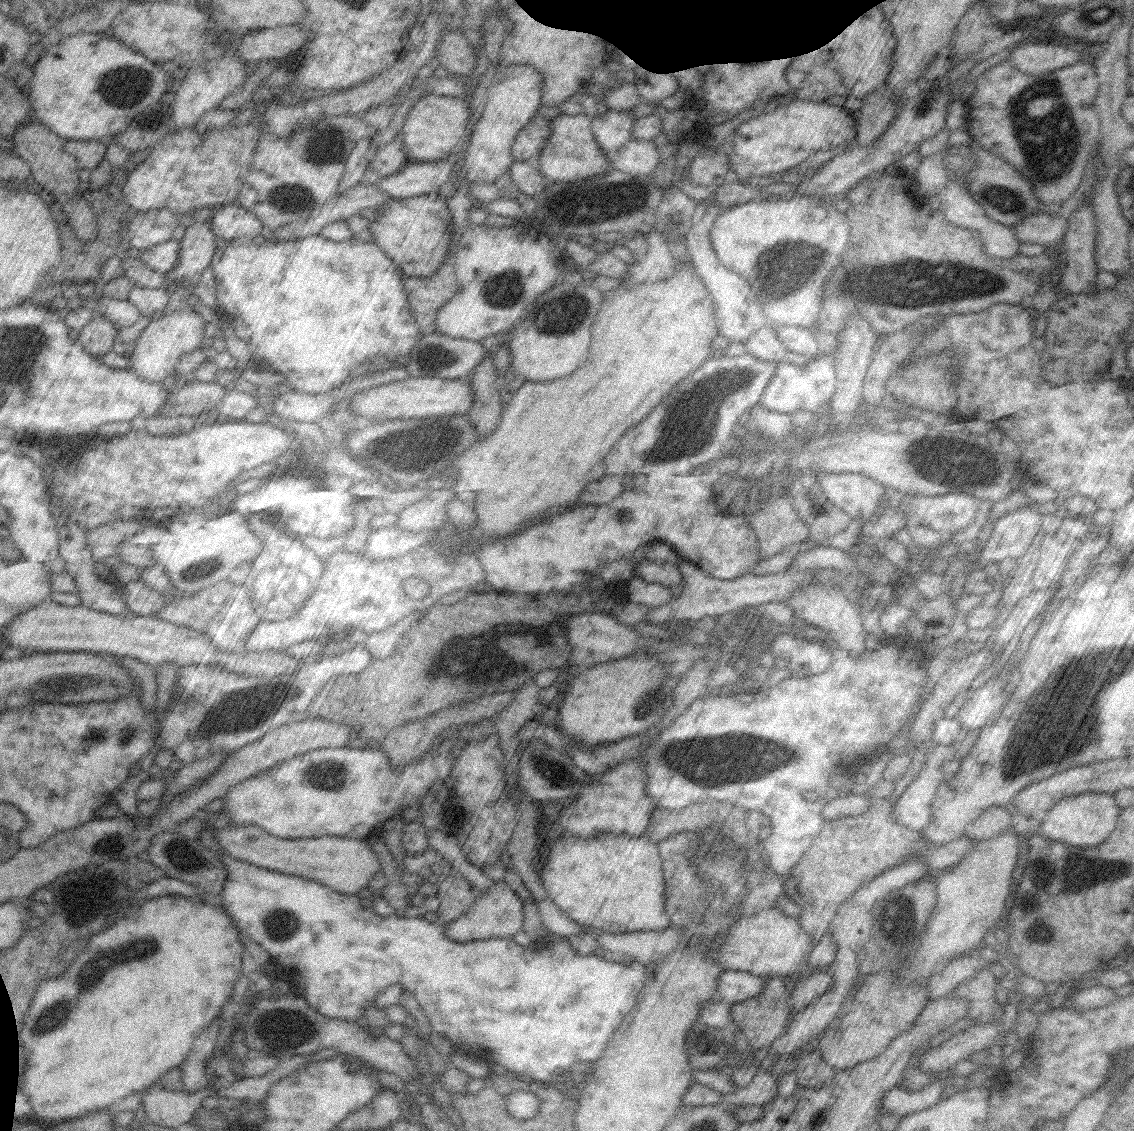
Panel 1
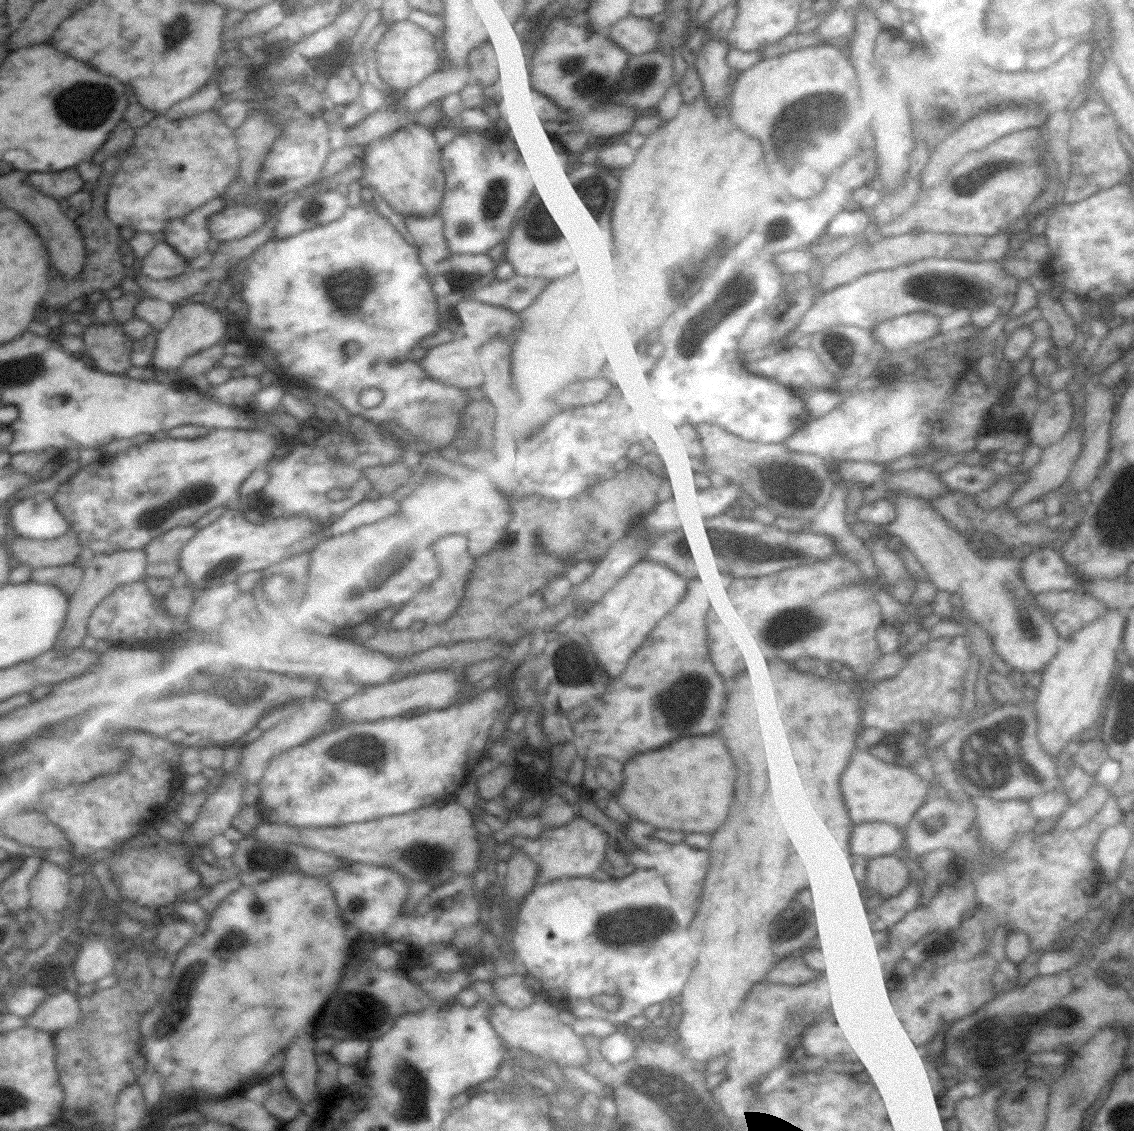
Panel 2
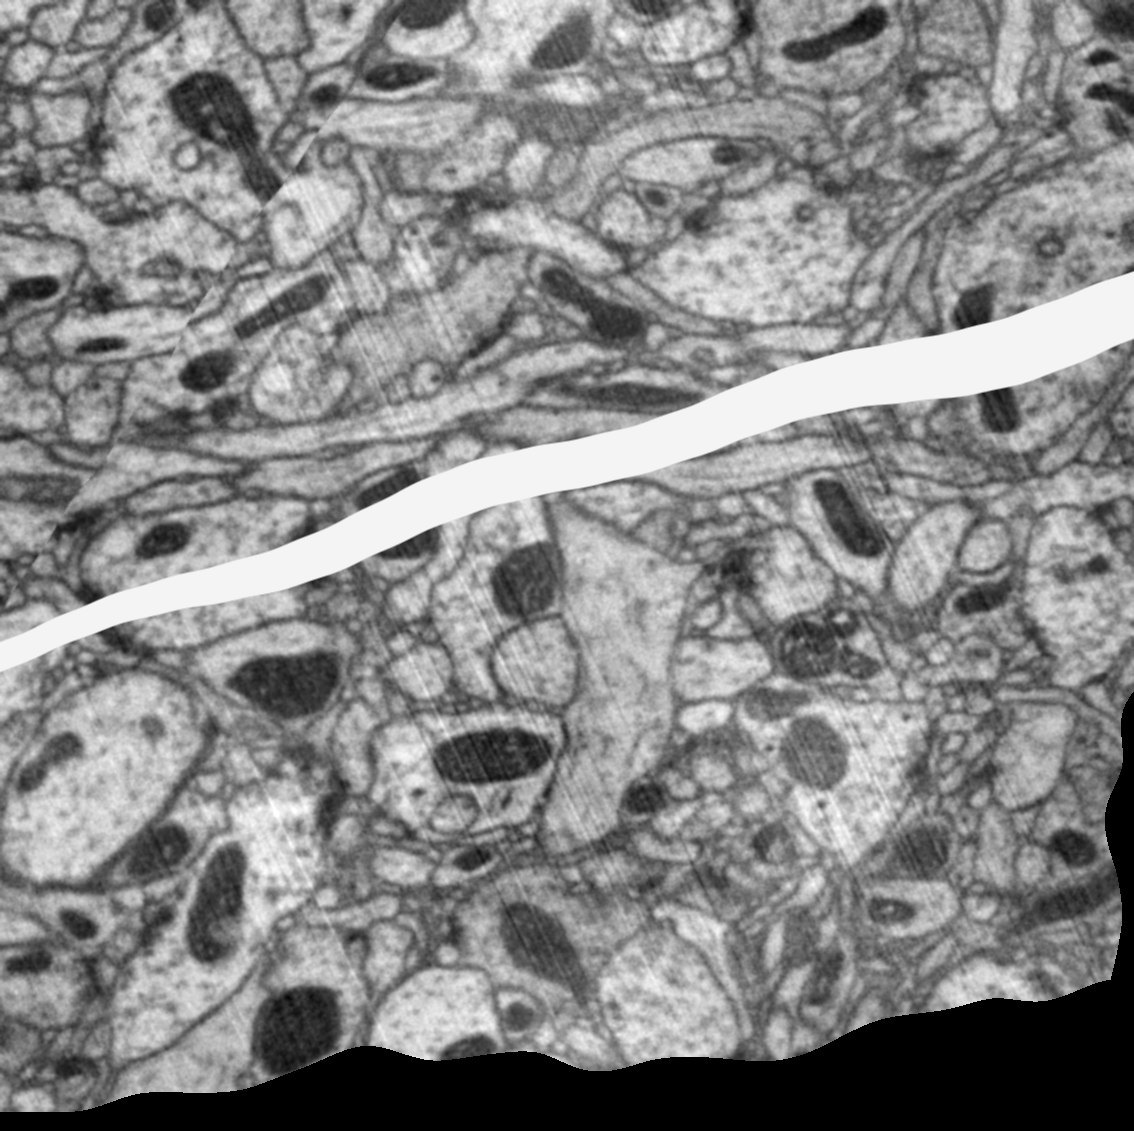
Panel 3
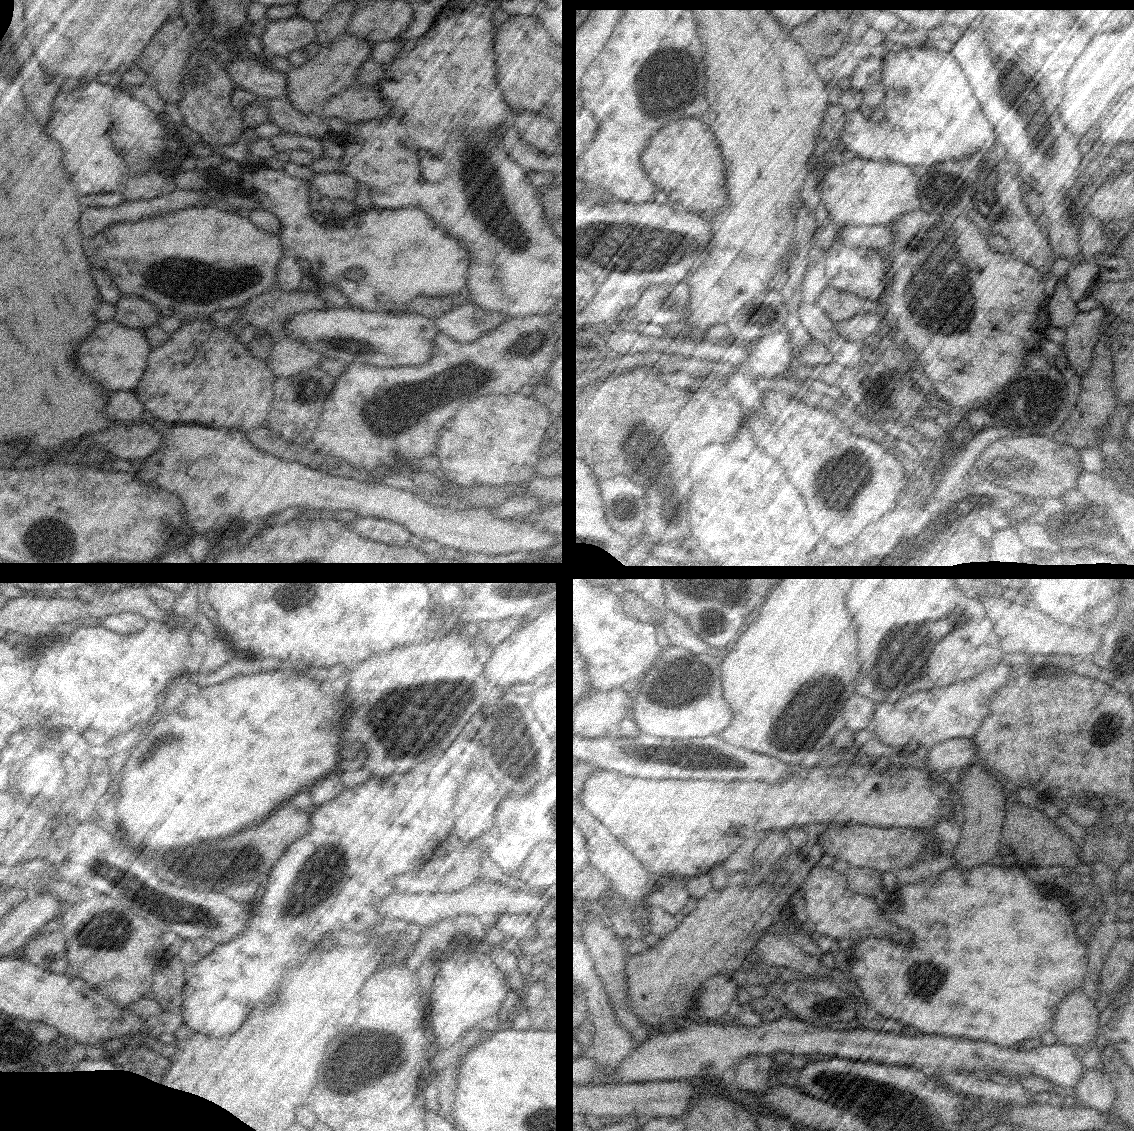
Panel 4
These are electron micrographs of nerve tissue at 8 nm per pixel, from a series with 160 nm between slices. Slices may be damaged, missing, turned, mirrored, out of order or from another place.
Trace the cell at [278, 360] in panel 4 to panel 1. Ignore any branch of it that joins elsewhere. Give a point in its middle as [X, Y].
[192, 611]

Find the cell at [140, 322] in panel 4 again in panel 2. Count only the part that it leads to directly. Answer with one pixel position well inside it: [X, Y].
[64, 551]

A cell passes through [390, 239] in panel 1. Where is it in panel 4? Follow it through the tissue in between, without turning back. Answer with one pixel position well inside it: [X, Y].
[531, 70]

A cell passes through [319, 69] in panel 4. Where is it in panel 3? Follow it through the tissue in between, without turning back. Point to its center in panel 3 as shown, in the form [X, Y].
[62, 120]

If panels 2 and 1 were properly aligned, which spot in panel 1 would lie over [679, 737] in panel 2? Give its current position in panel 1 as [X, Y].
[624, 845]

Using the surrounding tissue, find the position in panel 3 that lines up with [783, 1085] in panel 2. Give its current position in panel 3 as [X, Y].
[632, 953]

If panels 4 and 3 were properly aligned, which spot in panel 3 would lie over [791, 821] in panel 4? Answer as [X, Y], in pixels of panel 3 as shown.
[572, 132]

